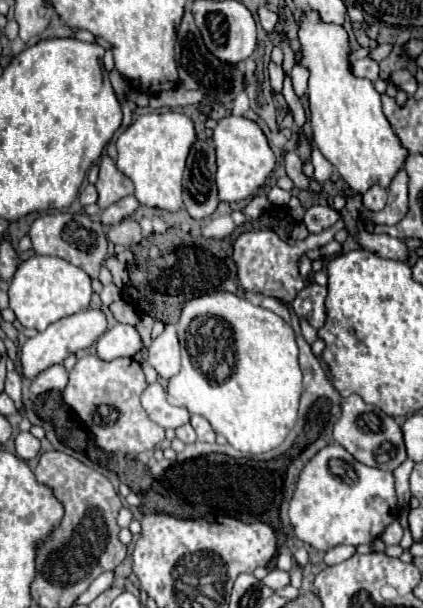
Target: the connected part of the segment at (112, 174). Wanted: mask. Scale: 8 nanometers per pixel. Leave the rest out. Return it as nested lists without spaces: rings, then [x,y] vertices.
[[[102,156],[100,178],[96,182],[96,190],[98,190],[98,206],[106,208],[106,206],[118,202],[120,198],[132,194],[134,184],[130,182],[130,178],[126,174],[122,174],[116,168],[116,164],[110,156]]]

